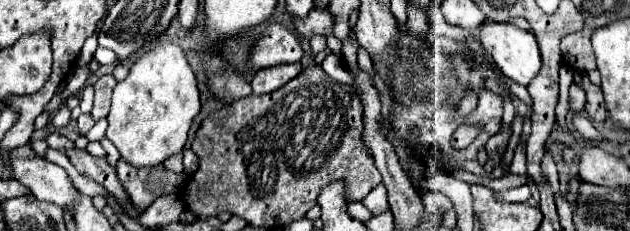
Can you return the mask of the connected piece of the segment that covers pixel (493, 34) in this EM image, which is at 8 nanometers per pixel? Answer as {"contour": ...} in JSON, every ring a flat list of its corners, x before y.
{"contour":[[485,20,485,24,481,24,481,28,479,28,479,40,481,40,481,46,485,48,485,52,499,66,499,70,523,86,527,86,541,68,541,56,539,56,539,48,537,48,533,32,527,32,513,24]]}

